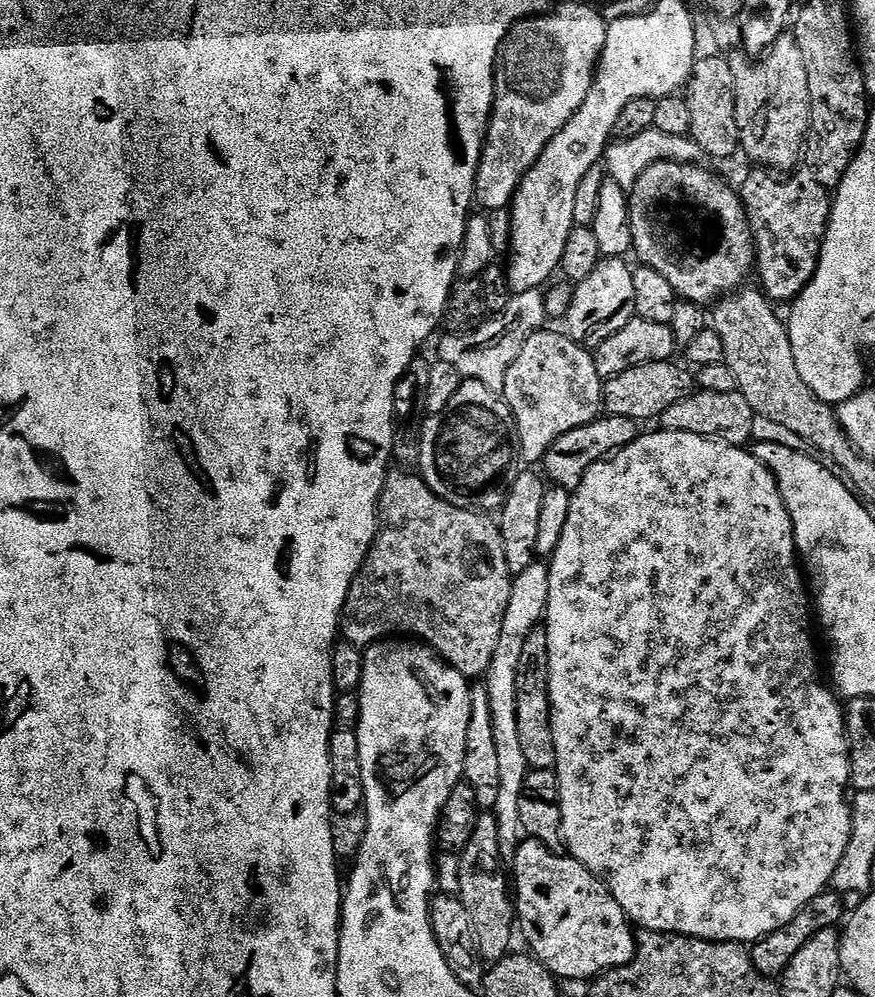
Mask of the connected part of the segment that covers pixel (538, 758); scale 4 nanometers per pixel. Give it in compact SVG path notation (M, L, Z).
M537 626L530 630L522 646L522 658L518 658L518 752L524 755L529 769L556 767L554 730L552 729L552 703L548 701L548 629Z

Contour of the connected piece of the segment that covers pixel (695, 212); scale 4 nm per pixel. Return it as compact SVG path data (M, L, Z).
M657 166L642 174L627 193L628 224L633 234L631 251L639 263L656 270L670 282L675 295L699 306L715 305L736 286L736 212L732 209L734 188L720 185L712 172L699 172L696 166Z

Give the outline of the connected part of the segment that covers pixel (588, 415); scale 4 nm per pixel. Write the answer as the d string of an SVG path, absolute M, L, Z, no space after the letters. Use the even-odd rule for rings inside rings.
M541 330L531 333L529 336L522 340L522 346L519 354L514 358L511 365L506 370L505 386L502 393L504 401L510 406L512 411L512 419L516 421L517 438L519 440L519 451L528 460L536 460L536 462L543 461L544 456L548 452L548 447L554 443L558 438L562 438L562 434L566 434L570 430L578 430L578 426L586 426L592 420L597 419L602 412L602 398L603 387L602 379L600 378L598 371L595 370L595 358L593 353L589 351L585 345L575 344L570 337L563 331L560 332L548 332L549 330Z

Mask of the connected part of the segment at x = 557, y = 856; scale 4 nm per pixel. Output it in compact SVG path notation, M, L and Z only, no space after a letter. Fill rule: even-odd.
M531 838L521 839L512 860L512 872L516 875L514 903L518 917L518 928L524 931L524 940L529 944L531 955L546 966L553 976L564 980L591 981L609 968L626 966L636 953L634 925L628 915L614 902L614 894L586 866L567 854L552 852L542 842Z

